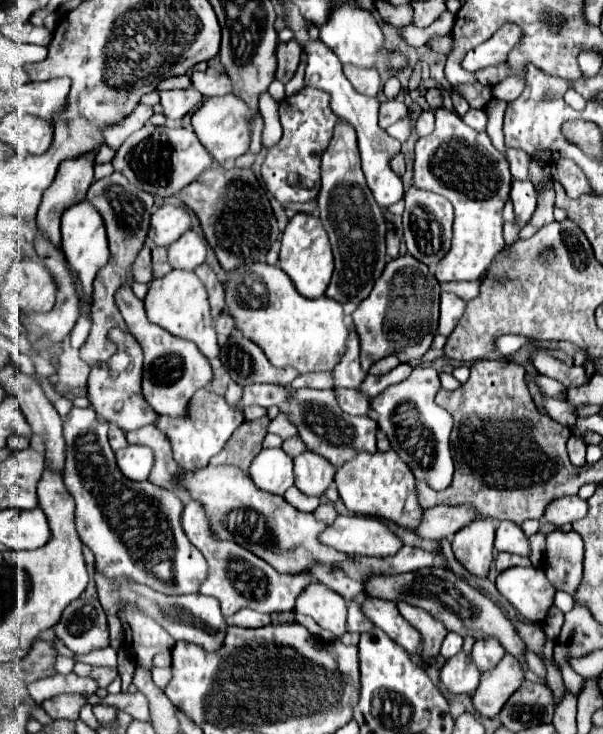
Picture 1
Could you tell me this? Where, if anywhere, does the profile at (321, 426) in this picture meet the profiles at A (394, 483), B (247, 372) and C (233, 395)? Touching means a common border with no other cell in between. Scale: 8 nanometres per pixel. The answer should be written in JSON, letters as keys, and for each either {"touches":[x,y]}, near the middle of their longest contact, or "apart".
{"A":{"touches":[356,455]},"B":{"touches":[265,383]},"C":{"touches":[241,396]}}

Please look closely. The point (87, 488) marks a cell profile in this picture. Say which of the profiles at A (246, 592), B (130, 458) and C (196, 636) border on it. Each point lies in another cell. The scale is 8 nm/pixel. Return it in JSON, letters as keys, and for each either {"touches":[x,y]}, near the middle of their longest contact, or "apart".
{"A":{"touches":[195,547]},"B":{"touches":[123,474]},"C":{"touches":[145,584]}}

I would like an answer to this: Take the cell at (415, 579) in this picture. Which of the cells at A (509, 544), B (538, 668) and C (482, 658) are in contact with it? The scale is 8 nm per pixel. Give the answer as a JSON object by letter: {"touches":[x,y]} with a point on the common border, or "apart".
{"A":"apart","B":{"touches":[525,658]},"C":{"touches":[495,641]}}

